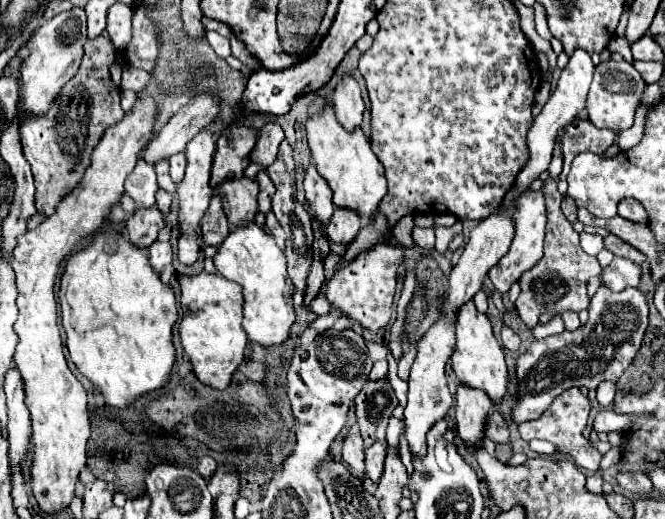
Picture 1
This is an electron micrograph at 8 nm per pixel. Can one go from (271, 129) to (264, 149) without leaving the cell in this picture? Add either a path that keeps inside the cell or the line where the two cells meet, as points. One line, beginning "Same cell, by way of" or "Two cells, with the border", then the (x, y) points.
Same cell, by way of (264, 137)

